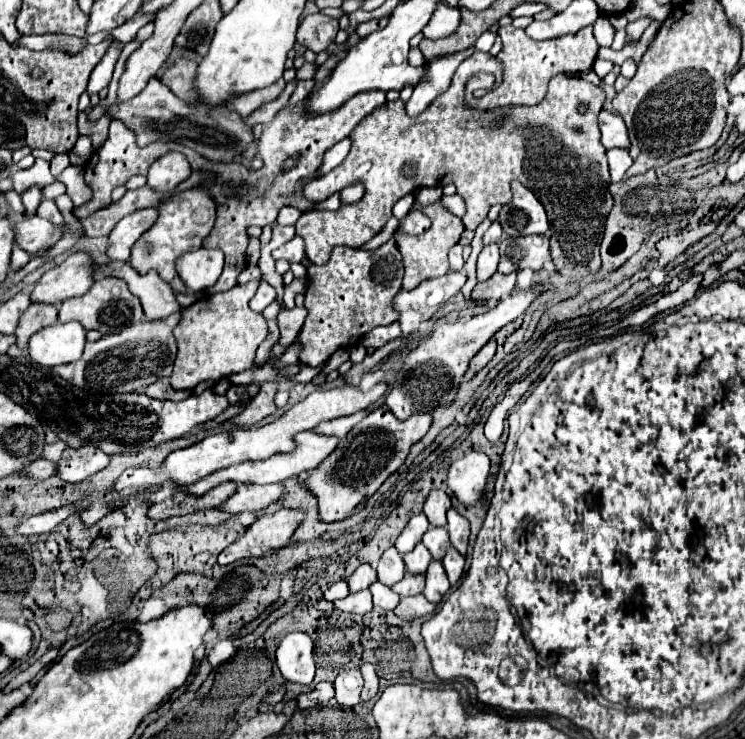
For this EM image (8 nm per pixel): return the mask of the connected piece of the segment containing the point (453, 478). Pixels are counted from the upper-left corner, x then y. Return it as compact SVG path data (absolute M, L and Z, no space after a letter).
M469 452L451 464L447 486L461 504L471 506L483 496L487 478L489 458L483 452Z

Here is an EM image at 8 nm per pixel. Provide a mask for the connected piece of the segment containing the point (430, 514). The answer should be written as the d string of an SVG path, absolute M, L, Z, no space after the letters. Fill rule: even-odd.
M431 490L425 506L423 506L423 514L429 518L431 526L445 526L445 512L451 508L451 498L443 492L443 490Z

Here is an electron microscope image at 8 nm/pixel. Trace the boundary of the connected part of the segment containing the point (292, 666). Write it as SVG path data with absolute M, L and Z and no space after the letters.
M305 632L287 634L277 646L277 666L287 682L309 686L315 676L313 640Z

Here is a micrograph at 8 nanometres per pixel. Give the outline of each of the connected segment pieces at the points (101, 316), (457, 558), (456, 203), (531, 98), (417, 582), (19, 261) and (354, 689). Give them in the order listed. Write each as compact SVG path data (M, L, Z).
M101 276L95 280L95 284L91 286L87 294L77 296L77 298L67 298L61 302L59 320L61 322L77 320L85 326L85 330L99 330L101 334L113 334L113 332L121 332L123 328L143 320L143 308L139 304L139 298L135 298L129 292L125 280L117 276Z
M451 548L441 562L443 562L443 566L445 566L445 572L447 572L447 576L449 576L451 586L455 586L455 584L461 580L461 576L463 576L465 558L463 558L455 548Z
M453 194L453 196L441 196L441 204L445 208L449 208L449 212L455 214L455 216L459 216L459 218L465 214L465 202L457 194Z
M513 26L499 28L499 36L503 40L503 50L497 54L497 60L503 66L503 84L483 98L473 98L471 94L467 94L465 104L471 110L485 112L485 110L495 110L505 106L535 106L545 98L549 80L559 72L575 72L575 74L591 72L599 50L599 44L593 36L593 26L587 26L577 34L567 34L543 42L531 40L525 34L525 30L517 30Z
M407 572L405 578L393 586L393 592L397 592L401 598L405 598L405 596L421 594L423 586L425 586L425 576L423 574L409 574Z
M15 244L11 254L11 268L13 268L13 270L17 270L17 268L25 266L25 264L29 262L29 258L31 258L31 254L23 251L18 245Z
M357 668L341 670L333 684L335 684L335 698L341 706L357 706L361 702L359 694L363 688L363 676Z

